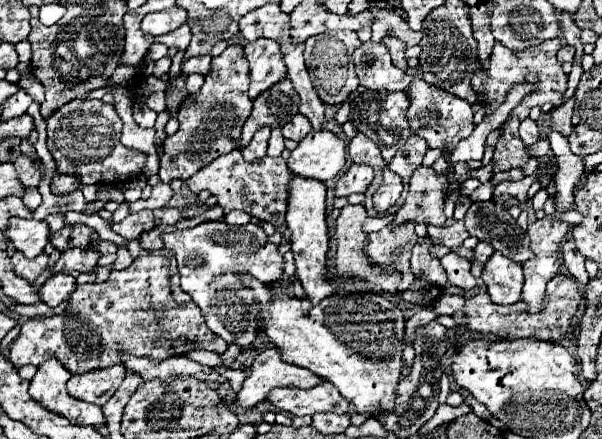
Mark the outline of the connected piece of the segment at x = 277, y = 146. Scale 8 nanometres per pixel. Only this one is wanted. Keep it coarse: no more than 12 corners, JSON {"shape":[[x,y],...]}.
{"shape":[[271,129],[269,157],[279,157],[285,149],[281,129]]}

